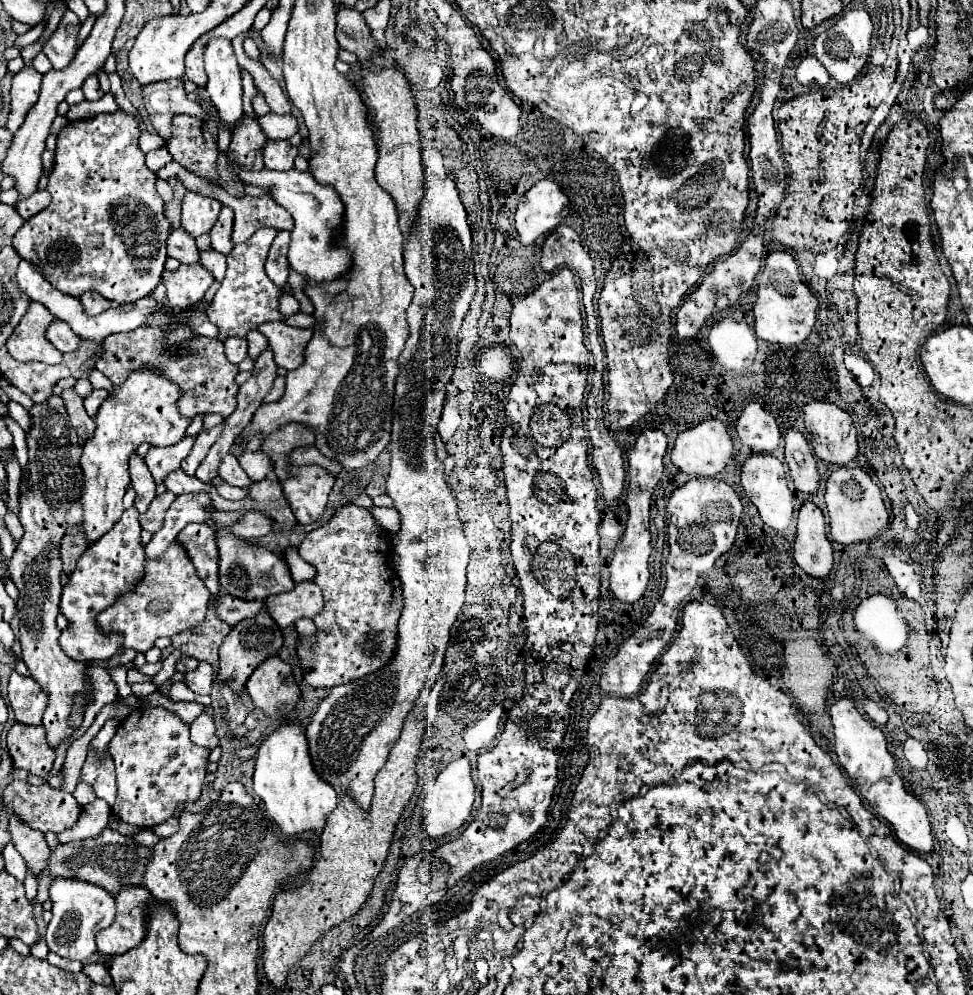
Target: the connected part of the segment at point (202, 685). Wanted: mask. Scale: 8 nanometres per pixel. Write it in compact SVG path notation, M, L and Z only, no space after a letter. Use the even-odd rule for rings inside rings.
M199 662L199 668L185 674L187 686L197 694L209 694L213 682L213 666L209 662Z

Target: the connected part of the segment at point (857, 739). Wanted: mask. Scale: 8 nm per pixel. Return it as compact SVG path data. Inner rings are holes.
M839 698L831 708L831 724L835 734L835 754L841 764L841 768L847 772L851 780L855 780L855 786L859 794L869 802L871 810L885 818L891 828L895 830L895 836L901 844L905 844L911 850L917 852L931 852L933 850L933 834L927 810L923 804L905 790L903 778L895 772L895 762L891 758L889 740L885 736L885 726L889 722L889 714L880 704L874 700L865 699L865 717L859 714L853 700Z

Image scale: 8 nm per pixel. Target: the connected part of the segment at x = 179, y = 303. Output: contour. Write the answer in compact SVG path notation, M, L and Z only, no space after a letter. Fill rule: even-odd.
M181 264L177 272L163 272L163 284L167 288L167 306L187 310L203 300L203 294L213 284L213 274L203 264Z

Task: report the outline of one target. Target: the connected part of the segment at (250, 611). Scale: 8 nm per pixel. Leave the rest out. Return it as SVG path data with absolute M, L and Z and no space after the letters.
M219 594L217 596L217 610L219 616L229 624L235 626L245 618L253 618L257 616L261 610L265 610L265 602L245 602L239 598L233 598L229 594Z

